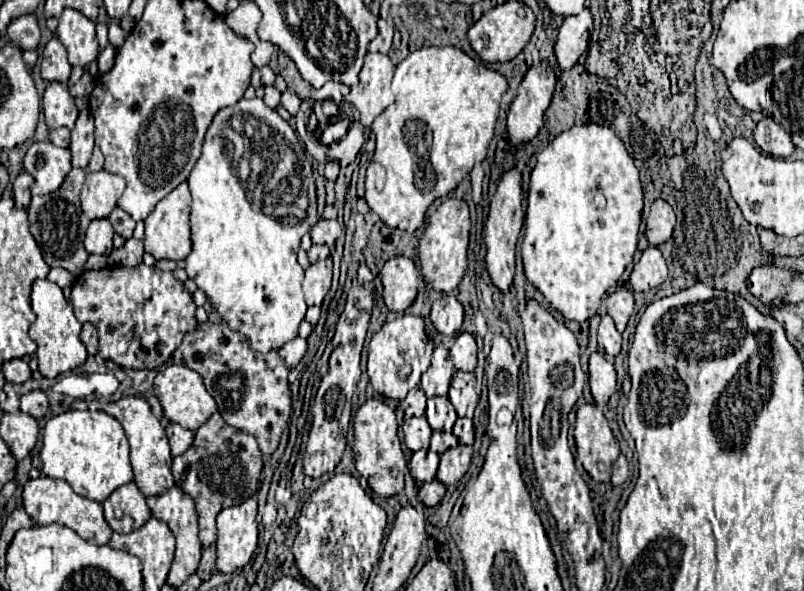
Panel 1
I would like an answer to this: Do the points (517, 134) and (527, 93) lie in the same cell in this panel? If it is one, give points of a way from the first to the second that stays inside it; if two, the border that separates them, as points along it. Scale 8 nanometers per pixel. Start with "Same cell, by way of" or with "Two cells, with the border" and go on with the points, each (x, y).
Same cell, by way of (520, 113)

